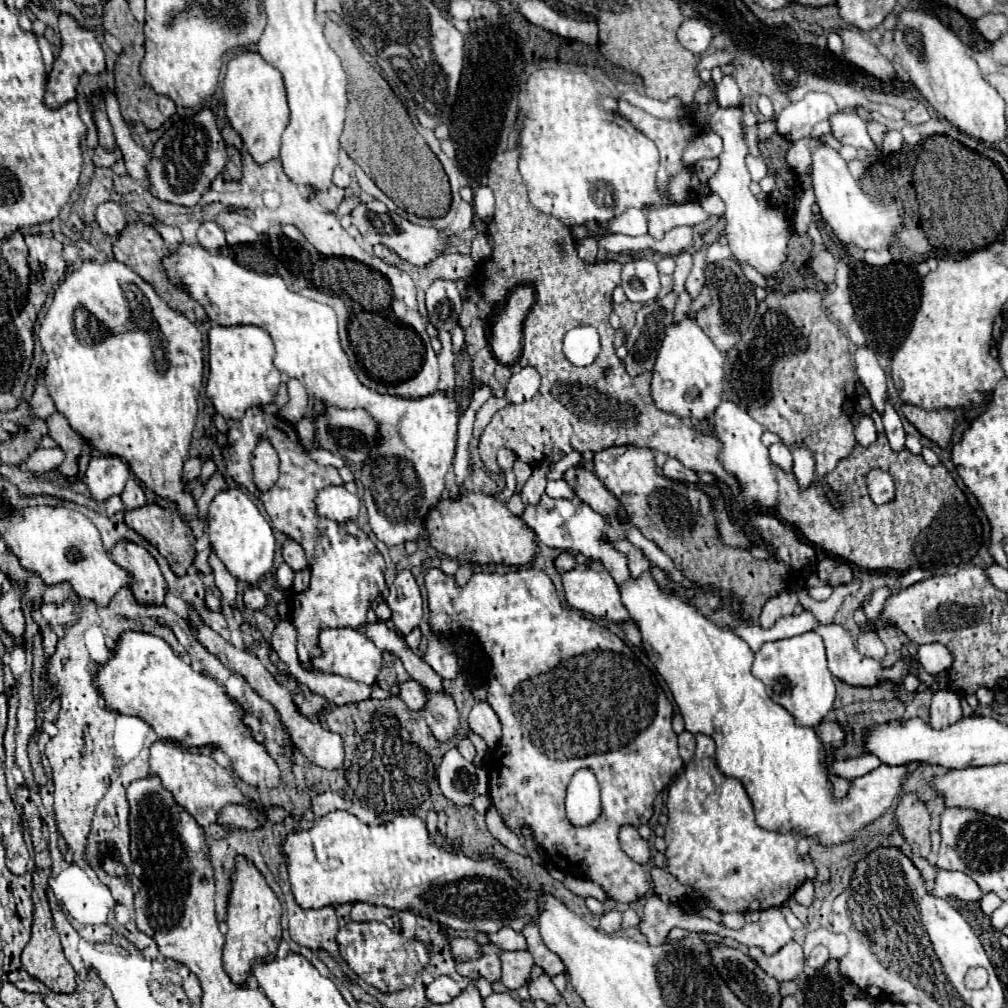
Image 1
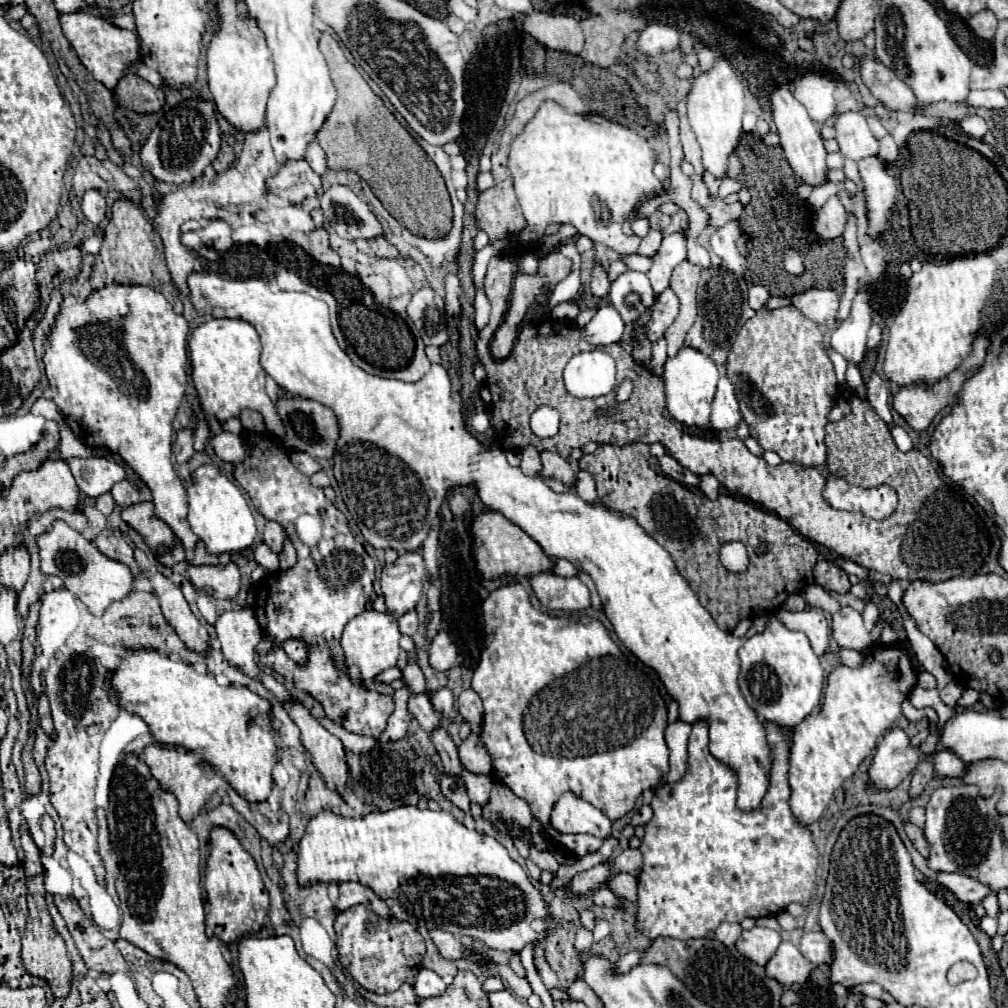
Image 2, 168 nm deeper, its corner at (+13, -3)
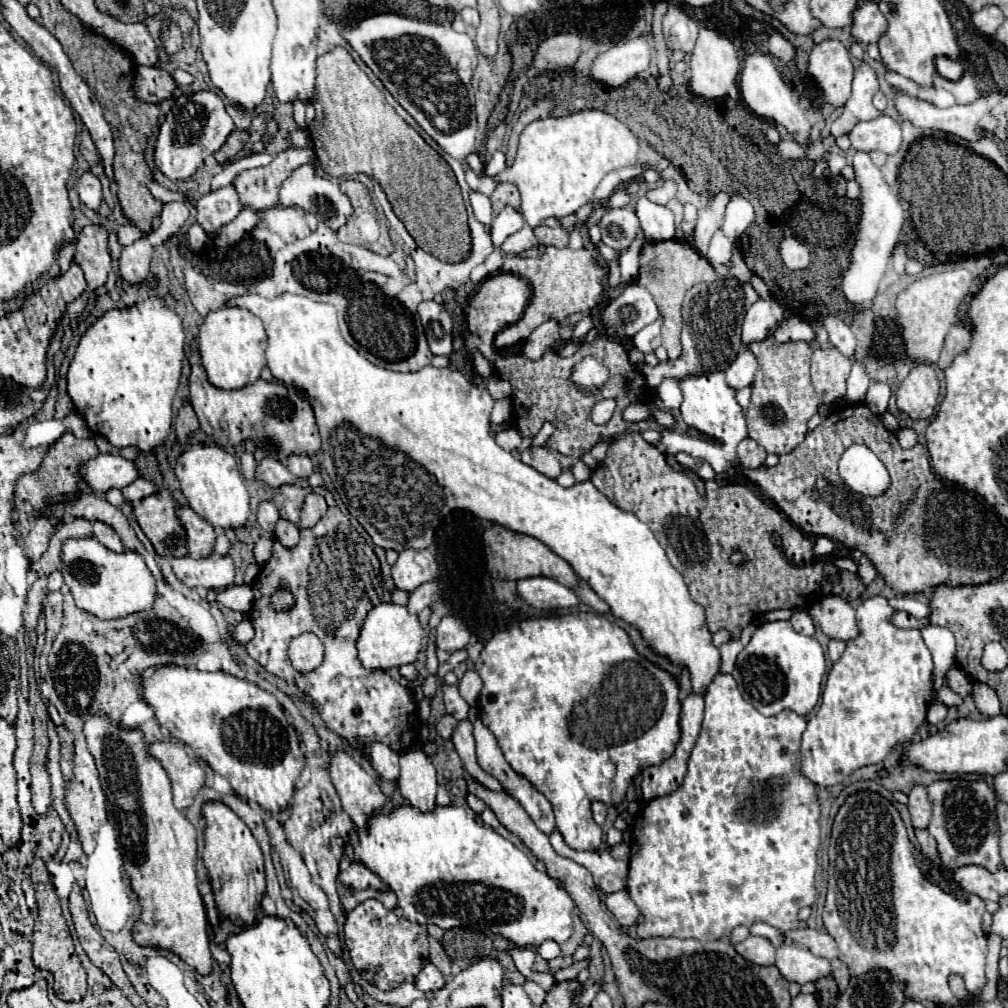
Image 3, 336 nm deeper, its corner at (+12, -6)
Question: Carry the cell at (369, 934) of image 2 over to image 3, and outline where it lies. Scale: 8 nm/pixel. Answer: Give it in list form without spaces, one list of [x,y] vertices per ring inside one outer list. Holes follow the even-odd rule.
[[[365,900],[351,910],[343,934],[355,970],[379,990],[395,990],[405,980],[413,980],[429,960],[427,930],[399,916],[399,912],[387,910],[379,900]]]

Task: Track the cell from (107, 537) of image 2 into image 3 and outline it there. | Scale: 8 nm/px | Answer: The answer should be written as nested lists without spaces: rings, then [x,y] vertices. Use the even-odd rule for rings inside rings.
[[[93,522],[93,536],[105,546],[105,548],[109,548],[109,550],[113,550],[113,552],[123,552],[125,548],[123,548],[123,544],[121,544],[121,540],[119,540],[119,536],[115,534],[115,530],[111,530],[107,524],[103,524],[103,522]]]

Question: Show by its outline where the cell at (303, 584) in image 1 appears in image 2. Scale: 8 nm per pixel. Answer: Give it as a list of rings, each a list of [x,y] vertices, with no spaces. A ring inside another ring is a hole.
[[[288,537],[284,541],[282,551],[278,553],[278,559],[280,559],[280,569],[290,569],[296,563],[296,549],[294,549],[294,545],[292,545],[292,541]]]

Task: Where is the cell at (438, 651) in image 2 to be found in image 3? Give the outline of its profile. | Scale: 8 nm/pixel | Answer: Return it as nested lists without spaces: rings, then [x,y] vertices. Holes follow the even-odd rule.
[[[445,616],[437,626],[437,648],[445,652],[463,650],[469,642],[469,630],[455,616]]]

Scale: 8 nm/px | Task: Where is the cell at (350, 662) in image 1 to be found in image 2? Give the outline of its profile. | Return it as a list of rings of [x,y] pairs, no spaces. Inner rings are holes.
[[[366,609],[364,613],[350,619],[342,631],[342,641],[340,641],[344,655],[346,655],[346,667],[348,667],[350,679],[354,683],[370,681],[378,673],[382,673],[384,669],[394,667],[400,659],[400,653],[402,653],[400,645],[398,645],[400,637],[402,637],[402,633],[398,631],[398,619],[392,617],[390,613]]]

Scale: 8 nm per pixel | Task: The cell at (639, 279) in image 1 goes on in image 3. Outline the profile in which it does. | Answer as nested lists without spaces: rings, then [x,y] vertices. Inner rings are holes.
[[[637,282],[629,284],[625,292],[611,302],[603,312],[605,330],[611,336],[635,336],[639,330],[657,320],[657,306],[649,290]]]

